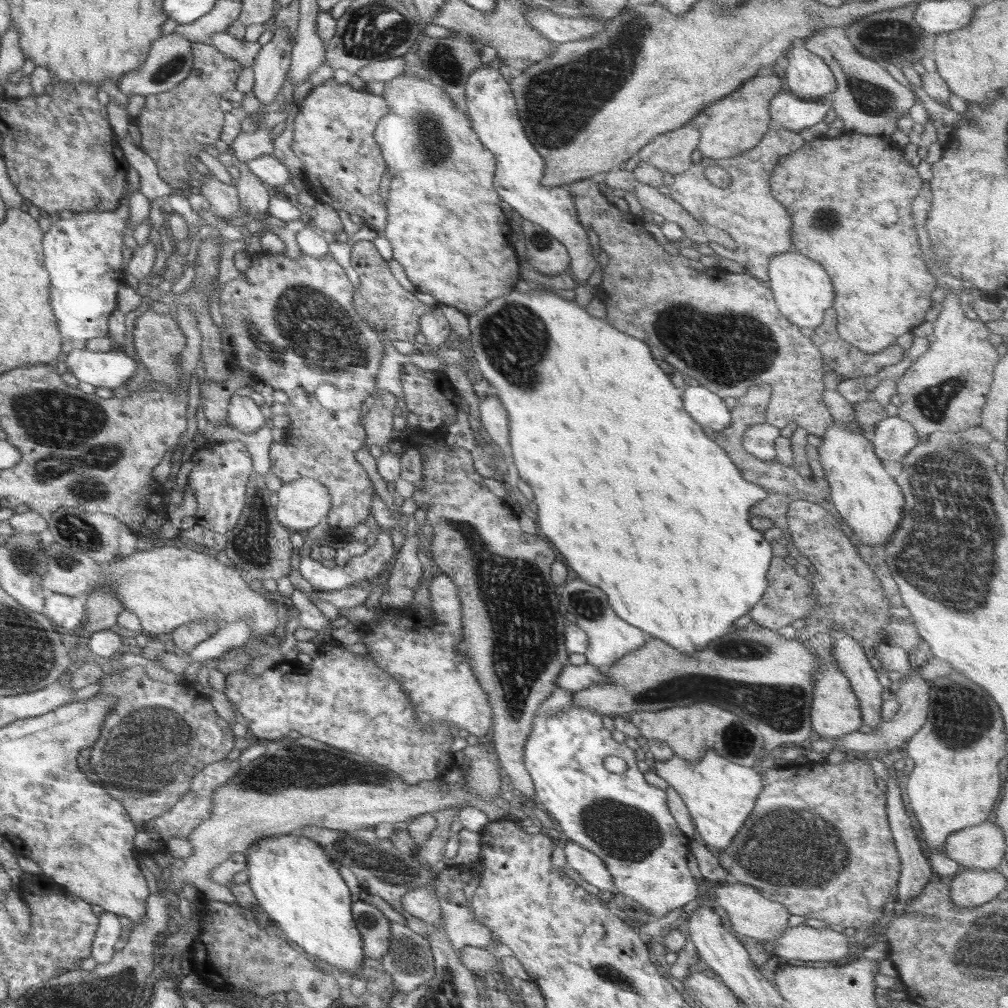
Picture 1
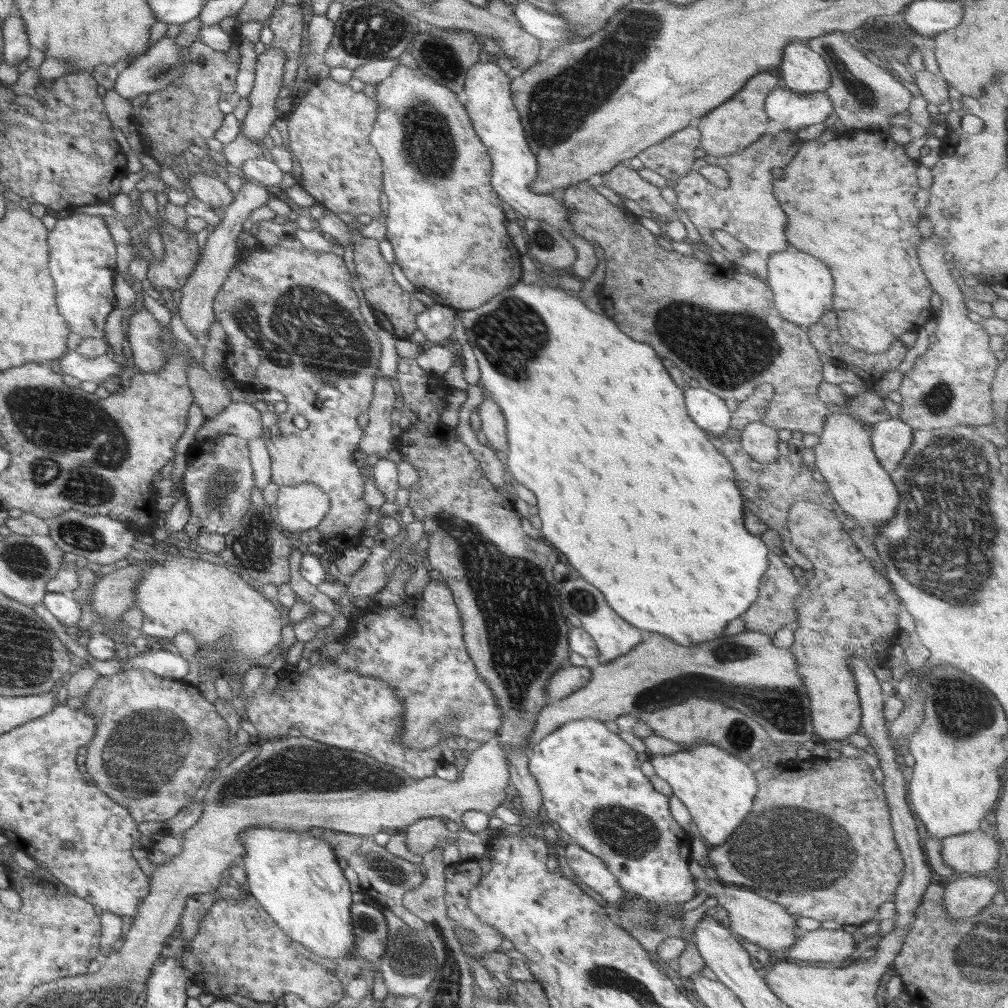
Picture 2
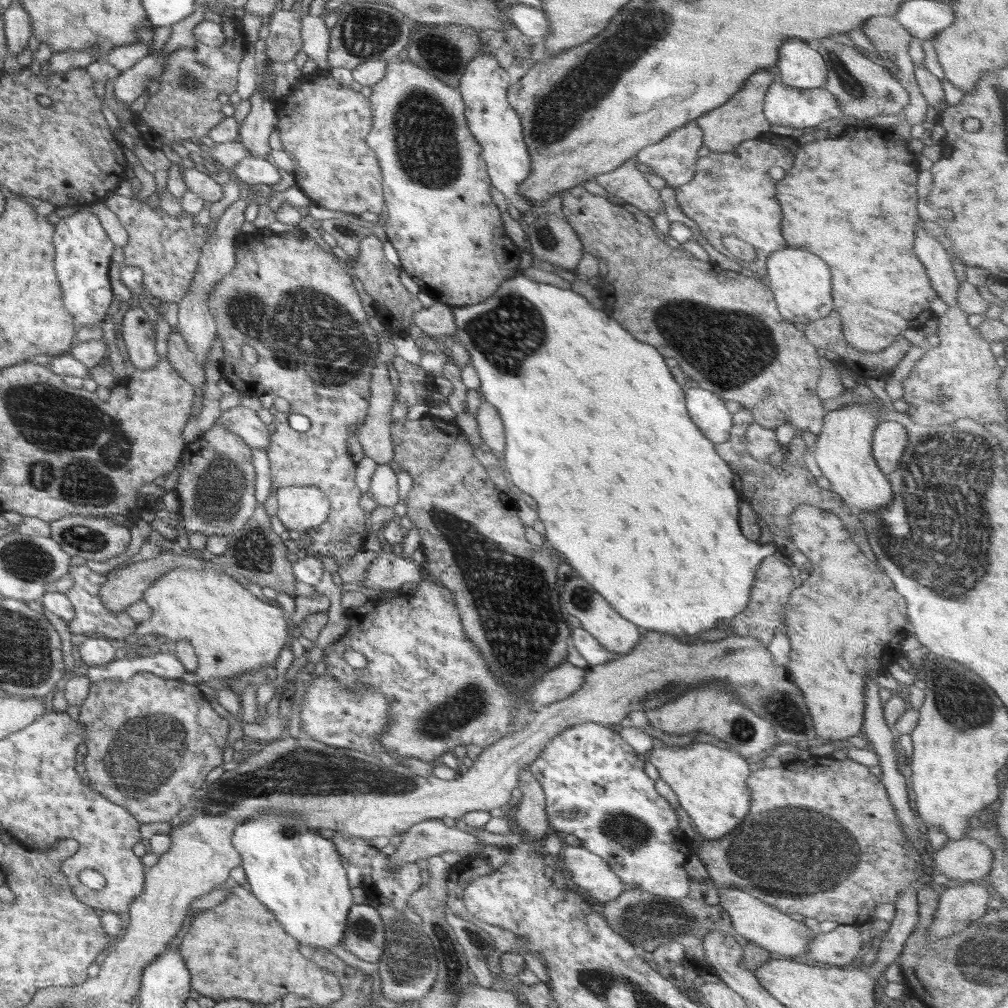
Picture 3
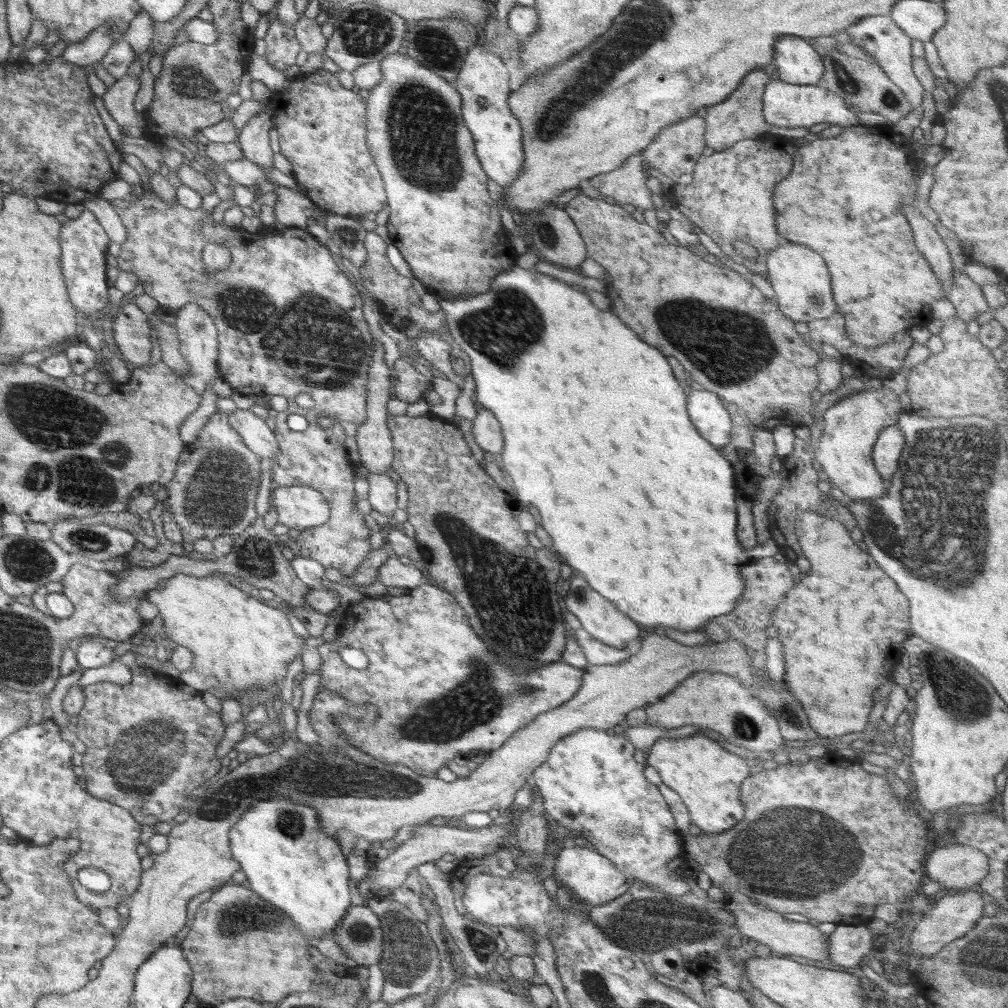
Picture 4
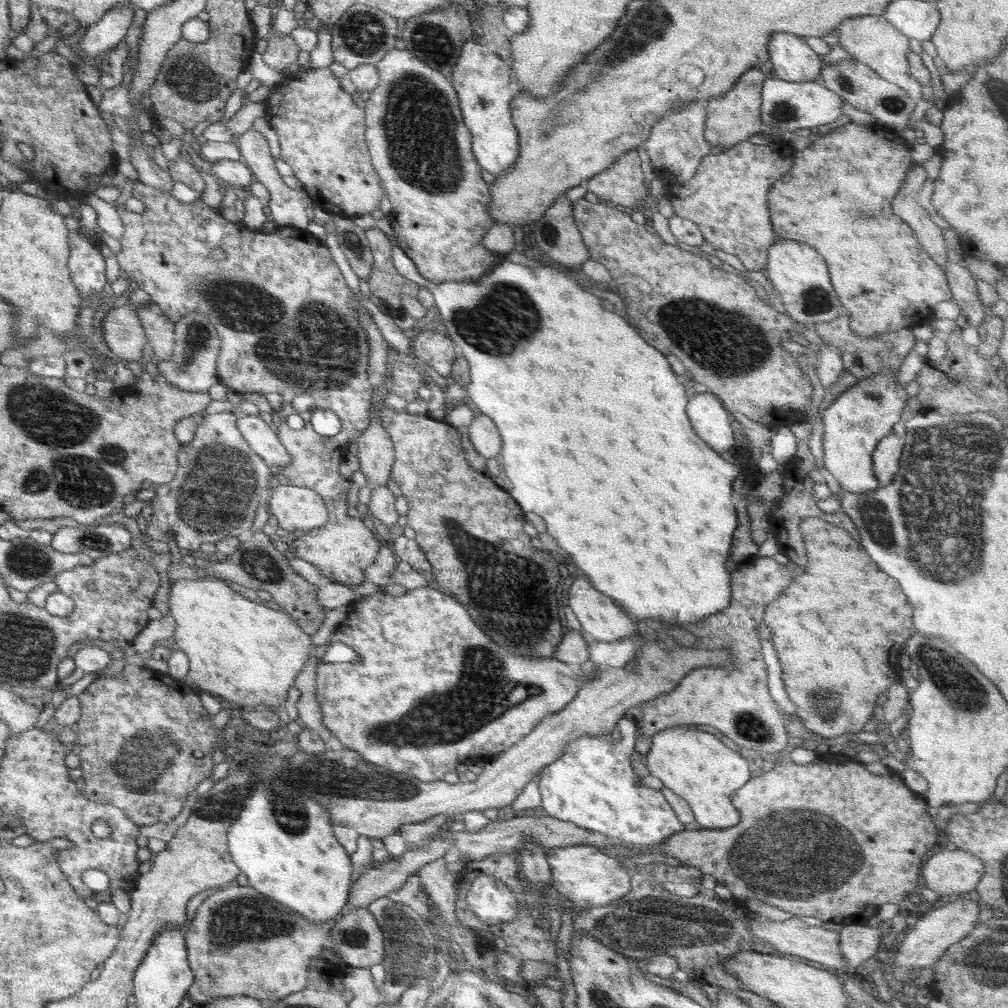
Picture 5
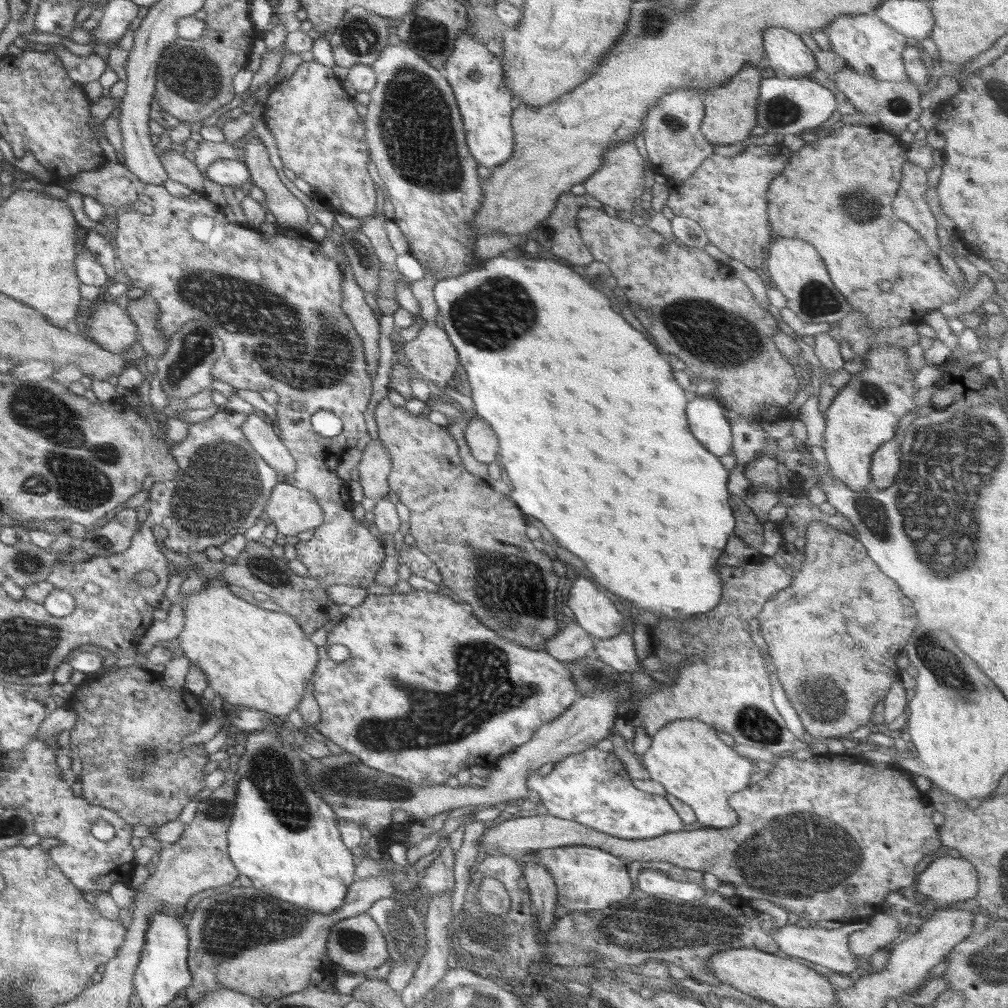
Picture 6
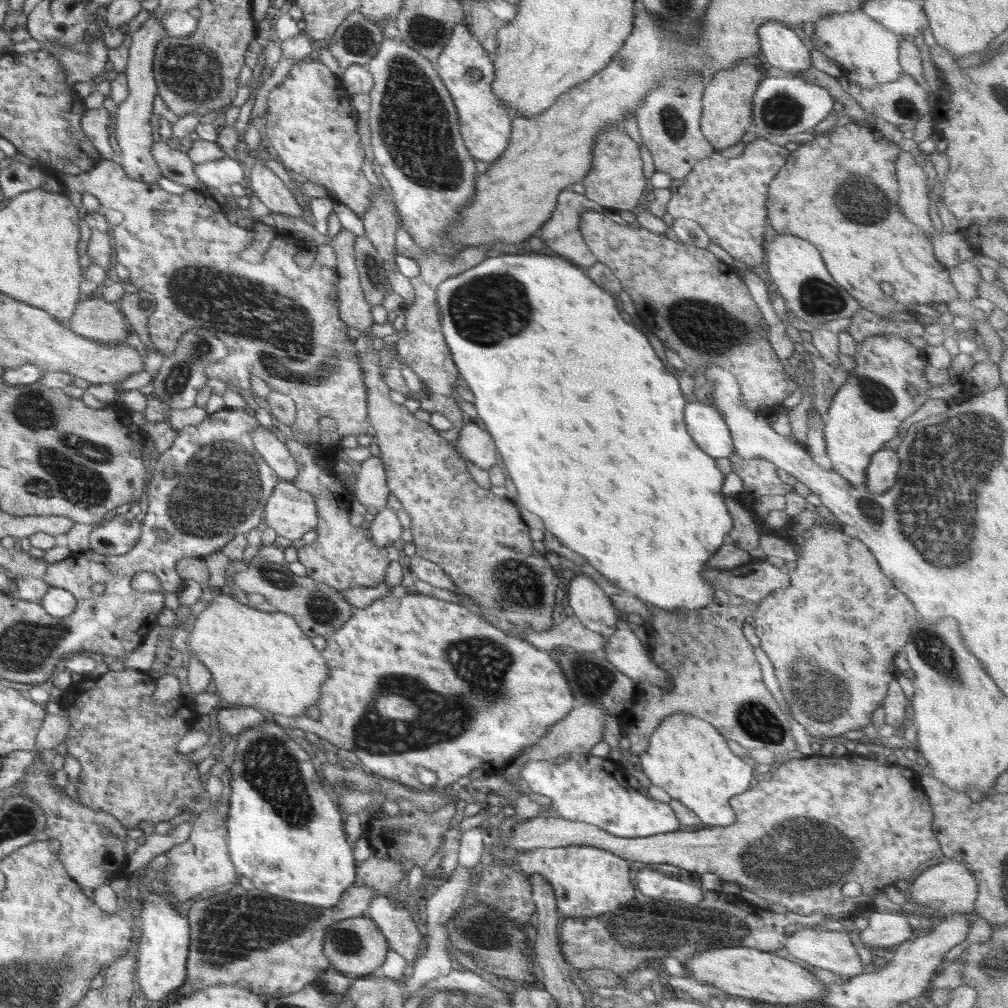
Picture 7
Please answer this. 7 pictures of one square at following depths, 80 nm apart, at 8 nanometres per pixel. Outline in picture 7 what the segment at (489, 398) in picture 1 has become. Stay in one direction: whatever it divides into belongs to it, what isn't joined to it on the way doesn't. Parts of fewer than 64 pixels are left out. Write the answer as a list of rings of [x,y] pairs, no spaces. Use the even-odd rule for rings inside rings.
[[[467,420],[459,435],[458,440],[454,442],[454,449],[460,458],[464,457],[486,471],[496,465],[496,443],[479,421]]]

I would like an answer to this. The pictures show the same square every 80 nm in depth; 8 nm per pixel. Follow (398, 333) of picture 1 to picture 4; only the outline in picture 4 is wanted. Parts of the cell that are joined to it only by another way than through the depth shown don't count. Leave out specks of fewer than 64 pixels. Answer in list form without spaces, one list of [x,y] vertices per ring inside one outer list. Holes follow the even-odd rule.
[[[369,232],[364,239],[367,250],[367,259],[365,264],[359,269],[362,279],[357,283],[359,287],[364,287],[373,294],[374,300],[380,300],[387,309],[393,311],[400,308],[409,308],[411,304],[420,305],[421,299],[417,292],[409,285],[408,278],[399,275],[386,256],[387,238],[382,238],[376,232]]]

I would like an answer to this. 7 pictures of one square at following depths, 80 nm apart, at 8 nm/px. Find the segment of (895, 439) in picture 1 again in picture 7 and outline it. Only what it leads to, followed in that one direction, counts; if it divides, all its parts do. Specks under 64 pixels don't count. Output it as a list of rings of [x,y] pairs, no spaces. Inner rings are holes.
[[[885,447],[873,454],[867,469],[864,486],[872,495],[882,495],[893,485],[896,485],[899,470],[898,452]]]

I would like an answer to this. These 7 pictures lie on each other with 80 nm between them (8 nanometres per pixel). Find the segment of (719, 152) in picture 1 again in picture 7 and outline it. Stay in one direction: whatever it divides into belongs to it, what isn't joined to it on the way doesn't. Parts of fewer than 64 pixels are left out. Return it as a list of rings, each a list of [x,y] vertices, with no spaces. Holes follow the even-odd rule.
[[[738,59],[729,69],[716,72],[712,80],[707,80],[710,84],[702,96],[700,128],[706,140],[716,151],[720,152],[728,146],[737,144],[744,136],[746,128],[753,123],[753,95],[762,78],[762,72],[757,67],[756,61]]]

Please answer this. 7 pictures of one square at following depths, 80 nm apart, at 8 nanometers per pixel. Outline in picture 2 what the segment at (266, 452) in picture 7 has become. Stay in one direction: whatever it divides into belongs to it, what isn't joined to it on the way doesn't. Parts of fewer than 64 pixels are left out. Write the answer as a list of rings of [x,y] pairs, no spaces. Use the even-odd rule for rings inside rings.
[[[232,402],[222,412],[205,421],[196,433],[195,442],[202,443],[210,436],[228,434],[240,436],[247,442],[262,437],[260,413],[250,402]]]

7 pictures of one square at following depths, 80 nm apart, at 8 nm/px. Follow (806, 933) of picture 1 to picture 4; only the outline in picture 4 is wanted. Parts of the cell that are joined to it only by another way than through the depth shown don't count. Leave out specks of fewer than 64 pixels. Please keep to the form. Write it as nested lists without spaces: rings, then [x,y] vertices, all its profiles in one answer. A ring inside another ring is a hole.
[[[838,925],[827,936],[828,962],[846,968],[862,965],[872,954],[872,942],[876,936],[877,933],[867,925]]]

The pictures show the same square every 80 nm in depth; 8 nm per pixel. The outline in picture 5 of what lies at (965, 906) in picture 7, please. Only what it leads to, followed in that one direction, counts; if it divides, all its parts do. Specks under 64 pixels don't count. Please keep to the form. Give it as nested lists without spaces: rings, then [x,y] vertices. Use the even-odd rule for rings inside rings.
[[[947,846],[929,858],[921,872],[926,888],[934,890],[940,901],[944,901],[957,896],[974,895],[984,865],[973,854]]]

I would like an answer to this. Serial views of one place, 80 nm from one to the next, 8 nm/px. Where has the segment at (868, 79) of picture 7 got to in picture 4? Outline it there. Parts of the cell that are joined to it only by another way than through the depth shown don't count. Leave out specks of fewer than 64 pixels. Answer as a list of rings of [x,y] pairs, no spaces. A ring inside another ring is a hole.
[[[890,15],[862,18],[856,24],[848,26],[846,32],[850,35],[850,44],[852,46],[858,46],[858,48],[862,48],[864,52],[867,52],[875,60],[873,62],[877,62],[879,67],[886,73],[888,79],[900,88],[912,106],[922,103],[924,88],[916,79],[911,65],[910,40],[912,38],[890,18]]]

